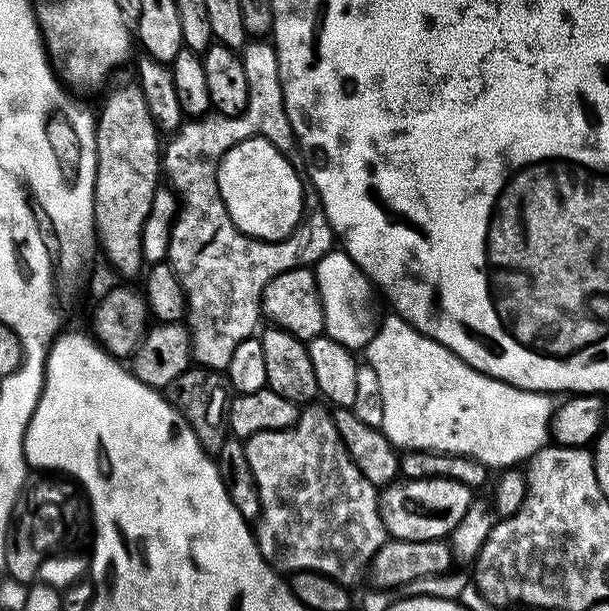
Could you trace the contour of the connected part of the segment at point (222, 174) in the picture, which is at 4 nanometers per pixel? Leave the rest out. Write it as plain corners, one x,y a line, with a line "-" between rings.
252,146
234,147
226,152
220,161
214,162
213,177
223,189
222,200
230,218
243,233
263,241
277,241
298,223
299,210
306,199
310,184
296,173
293,161
276,149
260,156

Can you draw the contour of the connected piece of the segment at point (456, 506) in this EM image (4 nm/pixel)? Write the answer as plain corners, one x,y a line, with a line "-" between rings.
397,479
391,484
383,485
379,493
380,516
393,540
409,540
410,542
426,542
451,537
451,532
461,527
464,516
474,501
473,489
457,480
406,480

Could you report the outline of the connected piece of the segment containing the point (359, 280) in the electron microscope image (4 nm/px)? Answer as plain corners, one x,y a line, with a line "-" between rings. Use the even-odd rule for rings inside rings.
329,250
316,261
314,265
316,285
324,311
324,332
334,342
353,350
363,350
368,347
370,338
378,327
377,317
372,317
372,292
370,283
364,271
348,257
343,250

